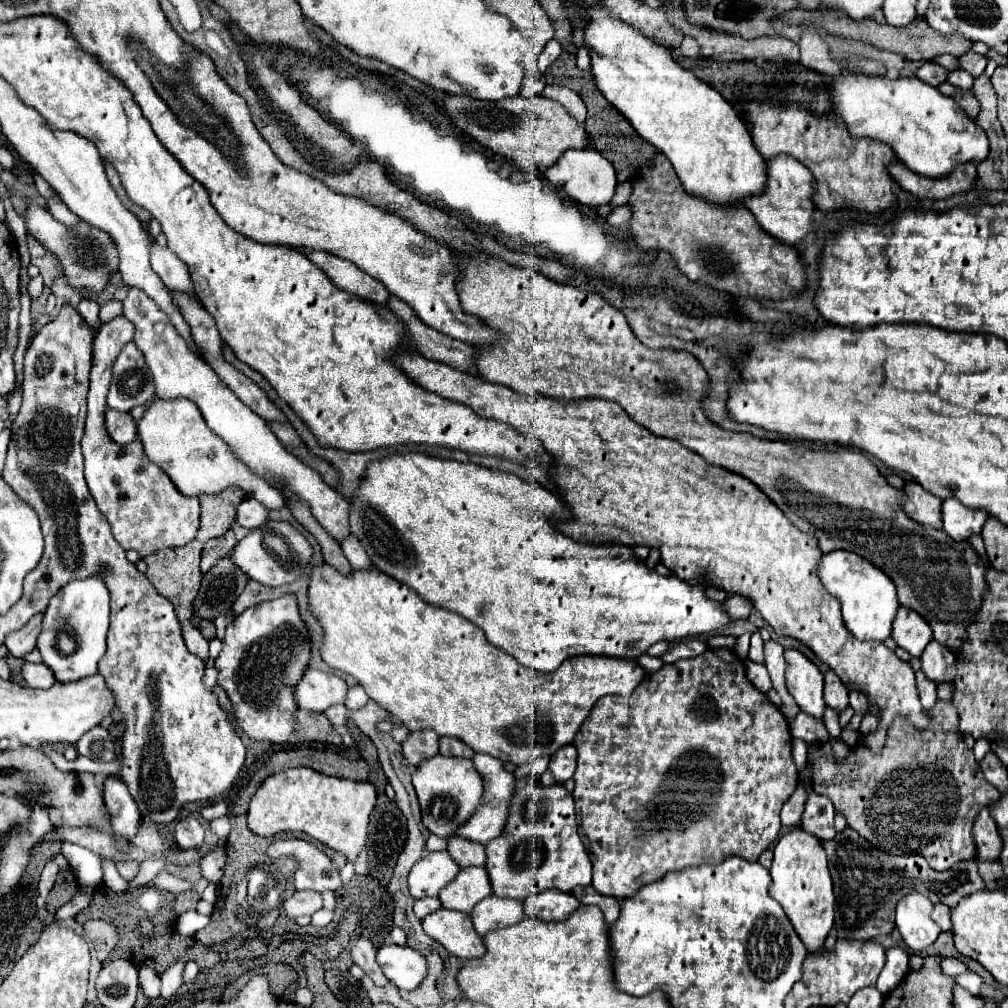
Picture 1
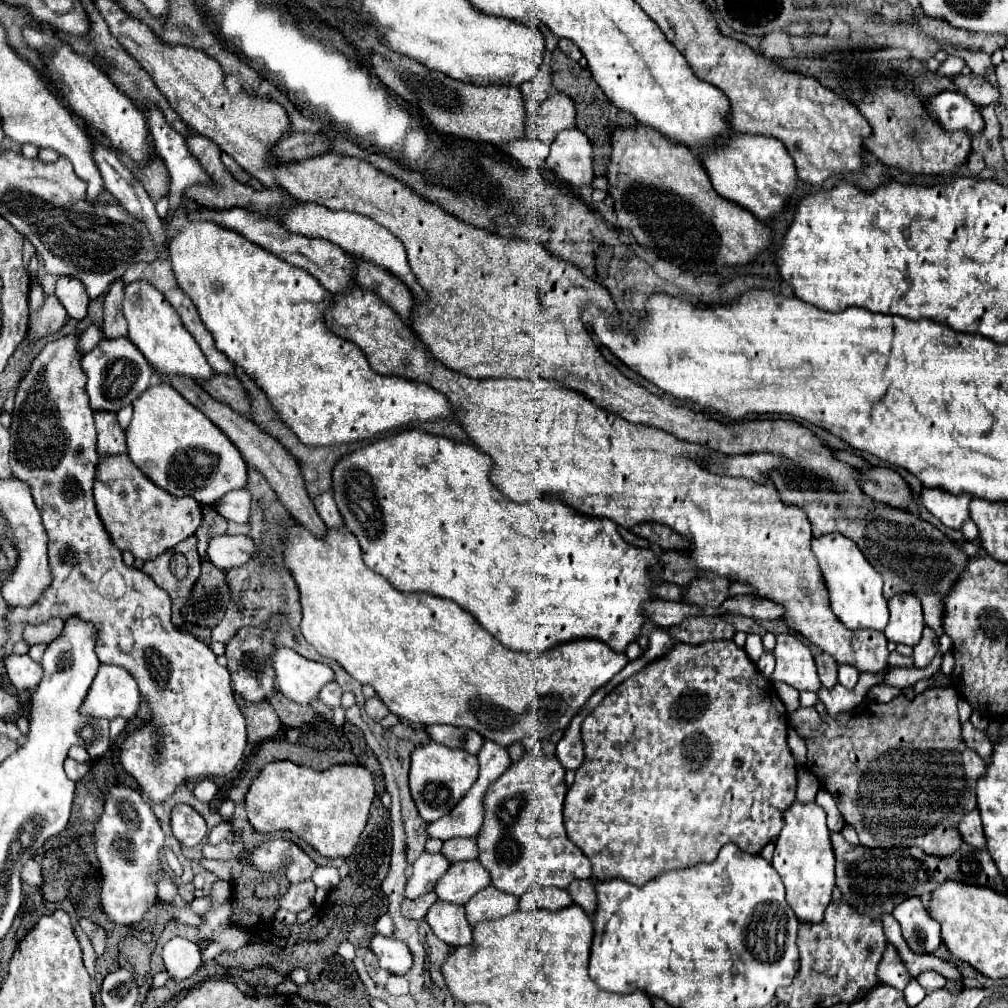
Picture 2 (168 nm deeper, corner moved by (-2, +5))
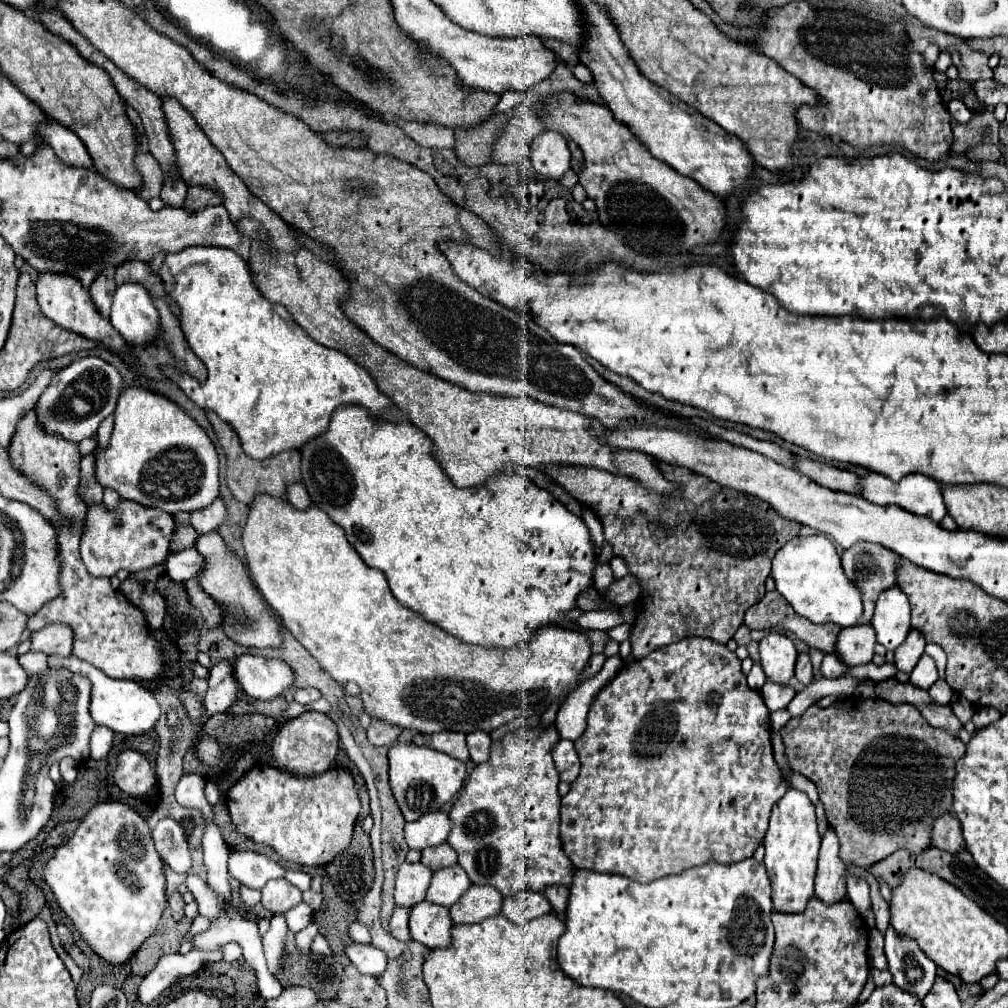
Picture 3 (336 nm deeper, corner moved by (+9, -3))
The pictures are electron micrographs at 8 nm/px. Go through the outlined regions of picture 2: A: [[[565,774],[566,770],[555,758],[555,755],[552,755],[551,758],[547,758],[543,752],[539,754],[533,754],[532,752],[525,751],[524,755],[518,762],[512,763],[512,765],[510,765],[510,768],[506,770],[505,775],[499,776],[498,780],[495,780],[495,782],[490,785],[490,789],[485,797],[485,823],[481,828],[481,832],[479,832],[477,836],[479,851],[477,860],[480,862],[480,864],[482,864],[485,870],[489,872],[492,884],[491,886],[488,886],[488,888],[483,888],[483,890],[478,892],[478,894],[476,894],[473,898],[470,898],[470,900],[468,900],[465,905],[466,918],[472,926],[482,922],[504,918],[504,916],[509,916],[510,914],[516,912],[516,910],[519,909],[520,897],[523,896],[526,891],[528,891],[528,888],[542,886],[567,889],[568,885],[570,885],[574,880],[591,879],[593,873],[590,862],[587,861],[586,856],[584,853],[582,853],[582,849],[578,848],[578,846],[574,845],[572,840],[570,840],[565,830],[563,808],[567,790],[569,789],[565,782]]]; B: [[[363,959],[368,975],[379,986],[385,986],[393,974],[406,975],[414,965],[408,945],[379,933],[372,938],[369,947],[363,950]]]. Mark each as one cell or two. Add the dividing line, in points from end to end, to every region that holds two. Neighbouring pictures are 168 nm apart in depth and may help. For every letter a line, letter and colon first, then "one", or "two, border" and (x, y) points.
A: two, border (491, 885), (505, 891), (519, 897)
B: two, border (368, 947), (375, 955), (377, 962), (392, 974)

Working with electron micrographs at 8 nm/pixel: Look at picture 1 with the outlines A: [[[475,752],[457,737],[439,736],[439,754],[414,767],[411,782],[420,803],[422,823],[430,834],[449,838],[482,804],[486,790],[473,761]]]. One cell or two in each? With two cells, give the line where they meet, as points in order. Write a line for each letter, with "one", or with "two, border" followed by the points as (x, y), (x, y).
A: two, border (439, 754), (465, 757), (470, 760)

